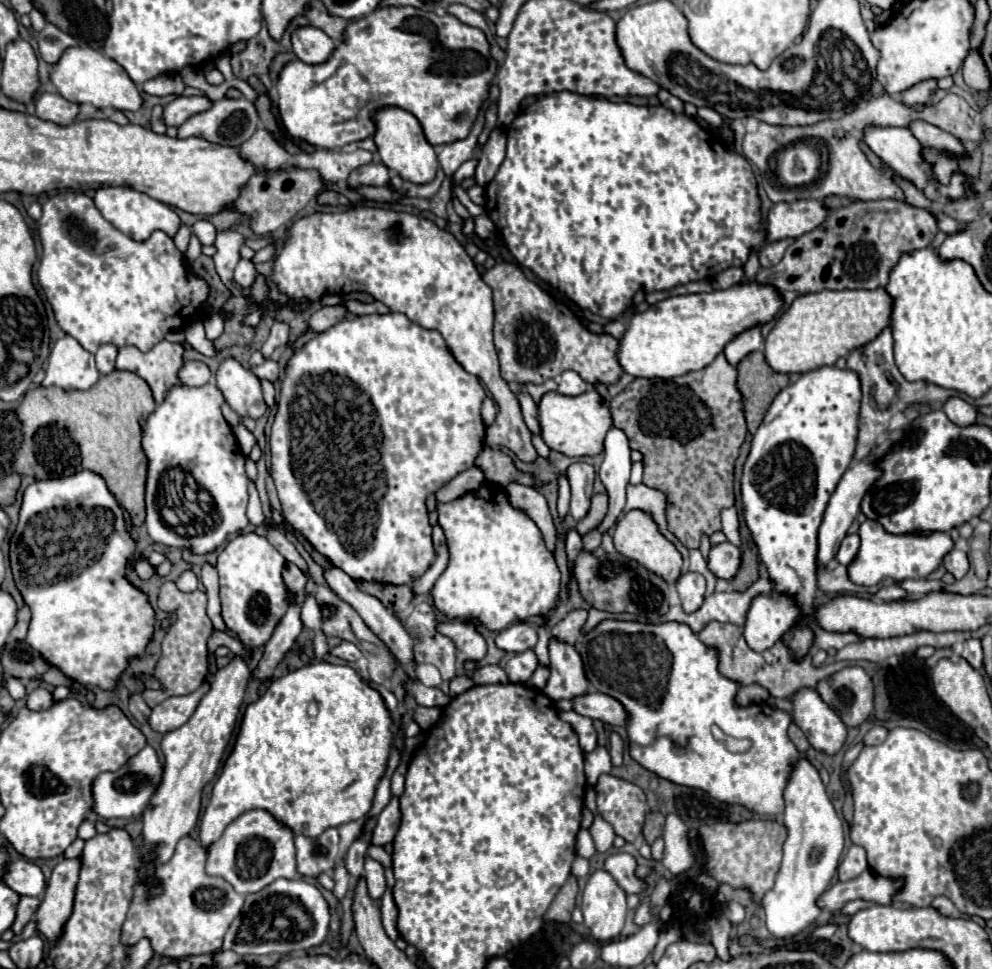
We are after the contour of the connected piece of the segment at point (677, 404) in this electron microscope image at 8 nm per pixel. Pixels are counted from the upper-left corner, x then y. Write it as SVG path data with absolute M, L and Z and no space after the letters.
M718 355L702 371L688 373L688 375L682 375L682 377L676 377L676 379L636 379L620 395L610 399L614 427L620 427L626 433L626 437L630 441L630 449L638 449L644 455L644 483L648 487L660 489L668 495L668 527L688 549L700 547L702 535L710 537L712 533L716 533L716 511L722 511L722 509L734 505L734 463L738 459L740 445L744 443L744 437L746 437L746 419L744 419L744 409L742 409L742 395L736 387L736 379L738 379L736 369L724 359L724 355Z

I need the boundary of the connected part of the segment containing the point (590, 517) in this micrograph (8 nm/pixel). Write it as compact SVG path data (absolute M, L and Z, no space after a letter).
M596 493L596 495L592 497L592 505L590 505L588 515L576 525L578 533L584 535L586 531L590 531L590 529L594 529L596 525L600 525L600 521L602 521L604 515L606 515L606 511L608 511L608 495L606 495L606 493Z

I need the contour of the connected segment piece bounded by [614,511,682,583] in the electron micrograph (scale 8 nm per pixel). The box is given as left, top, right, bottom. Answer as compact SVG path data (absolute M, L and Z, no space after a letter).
M628 511L628 513L622 515L622 519L616 523L614 547L616 547L618 553L622 553L628 559L638 561L648 571L660 575L668 583L674 583L680 577L680 571L682 571L682 555L680 555L680 551L674 547L672 541L668 541L660 533L656 523L652 523L652 515L644 515L644 511Z

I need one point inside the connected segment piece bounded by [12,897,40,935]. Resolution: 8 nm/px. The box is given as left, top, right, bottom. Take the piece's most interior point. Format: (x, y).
(27, 906)

